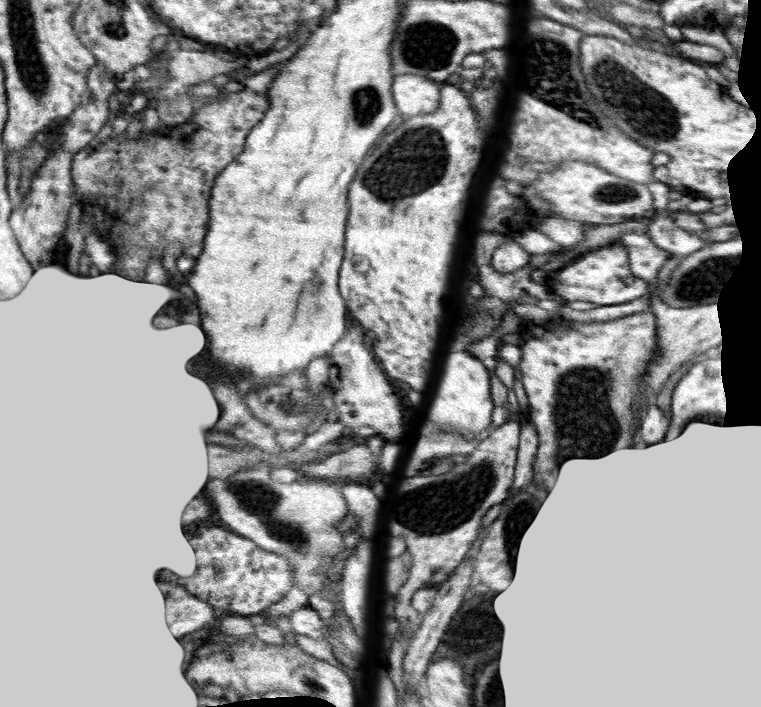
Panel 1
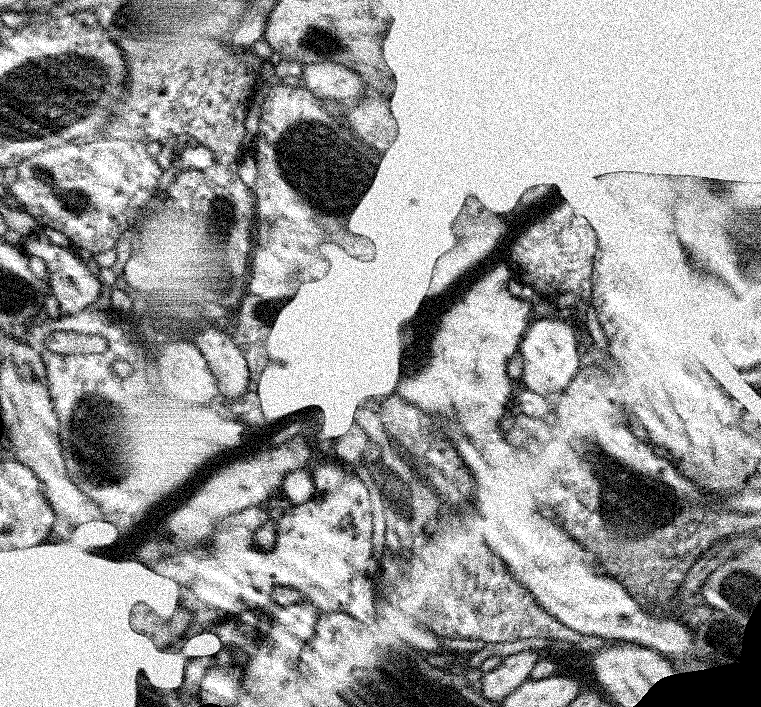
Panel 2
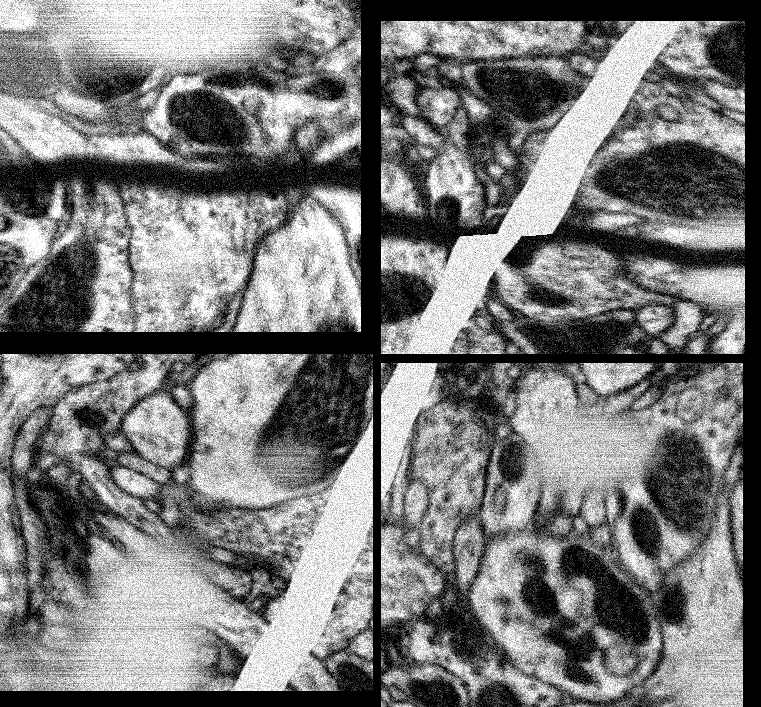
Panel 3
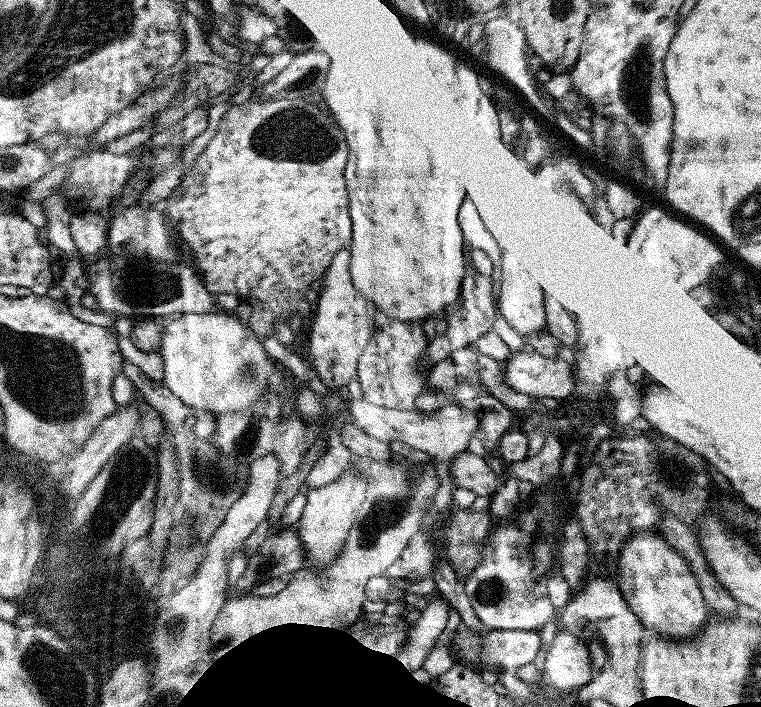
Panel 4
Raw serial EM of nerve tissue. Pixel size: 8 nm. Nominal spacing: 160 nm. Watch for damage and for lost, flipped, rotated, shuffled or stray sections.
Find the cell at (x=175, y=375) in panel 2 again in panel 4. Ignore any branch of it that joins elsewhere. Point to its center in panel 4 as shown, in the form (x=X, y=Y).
(x=209, y=363)

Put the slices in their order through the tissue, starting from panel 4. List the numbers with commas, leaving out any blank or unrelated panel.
4, 1, 2, 3

